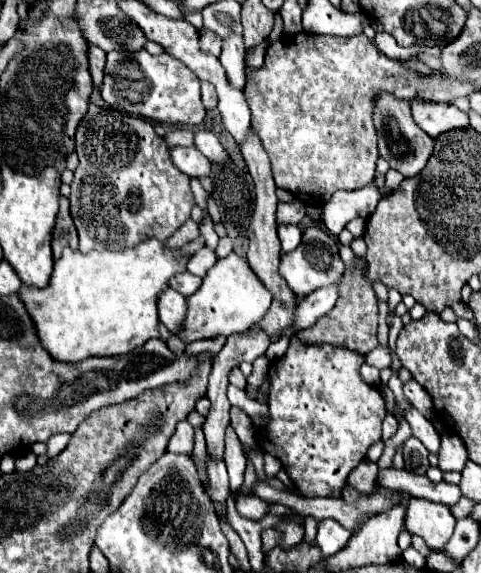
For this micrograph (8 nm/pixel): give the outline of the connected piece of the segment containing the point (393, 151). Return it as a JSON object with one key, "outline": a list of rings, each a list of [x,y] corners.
{"outline":[[[392,94],[378,96],[376,108],[374,108],[374,126],[378,132],[380,156],[390,164],[392,170],[410,178],[426,166],[428,158],[432,156],[434,140],[424,130],[418,128],[418,124],[412,118],[410,104],[406,100],[396,100]]]}

